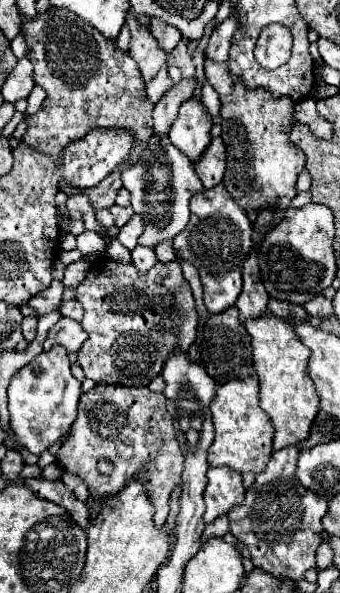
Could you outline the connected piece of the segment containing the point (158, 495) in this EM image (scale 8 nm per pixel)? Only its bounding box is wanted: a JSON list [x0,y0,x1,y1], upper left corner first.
[57,385,183,529]

